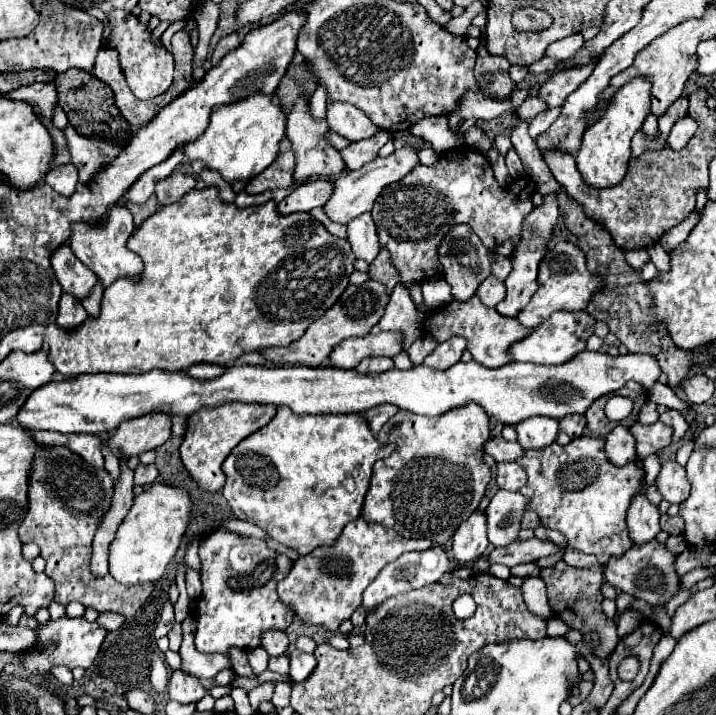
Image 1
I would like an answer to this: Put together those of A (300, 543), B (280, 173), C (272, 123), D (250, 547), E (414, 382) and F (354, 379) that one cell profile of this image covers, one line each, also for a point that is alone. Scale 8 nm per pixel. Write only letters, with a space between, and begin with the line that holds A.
A
B
C
D
E F

